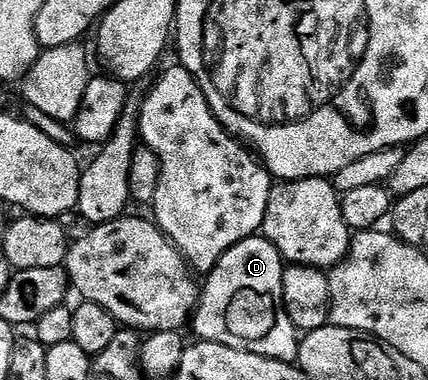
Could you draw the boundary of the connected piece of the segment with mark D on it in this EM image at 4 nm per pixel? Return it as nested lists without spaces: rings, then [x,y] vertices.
[[[262,234],[250,236],[232,246],[219,260],[219,265],[212,272],[206,273],[205,284],[197,309],[198,315],[227,316],[230,312],[239,312],[239,340],[237,346],[246,352],[261,354],[265,358],[280,360],[286,364],[295,364],[299,359],[299,341],[301,333],[289,322],[289,314],[285,314],[283,301],[283,270],[285,261],[283,255]]]

